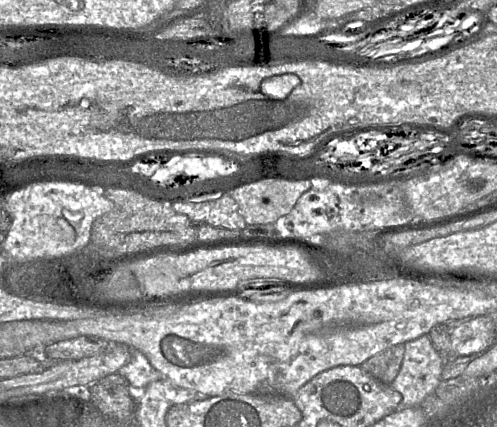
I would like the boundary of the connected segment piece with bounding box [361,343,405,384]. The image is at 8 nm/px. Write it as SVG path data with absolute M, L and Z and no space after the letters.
M400 343L367 359L361 367L384 384L391 384L401 368L405 346Z

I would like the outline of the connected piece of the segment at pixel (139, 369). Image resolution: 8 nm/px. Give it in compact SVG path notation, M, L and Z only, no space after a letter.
M130 347L130 360L117 373L137 388L146 388L151 382L165 378L142 352L133 347Z

